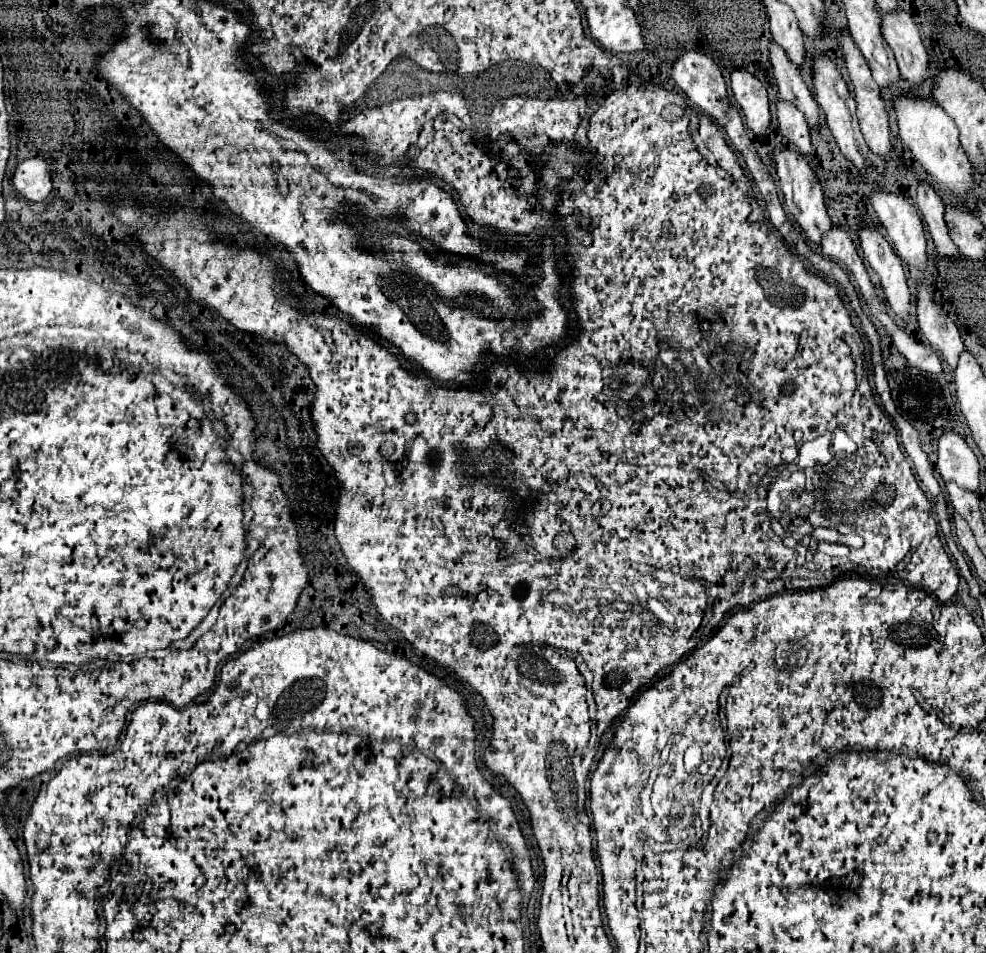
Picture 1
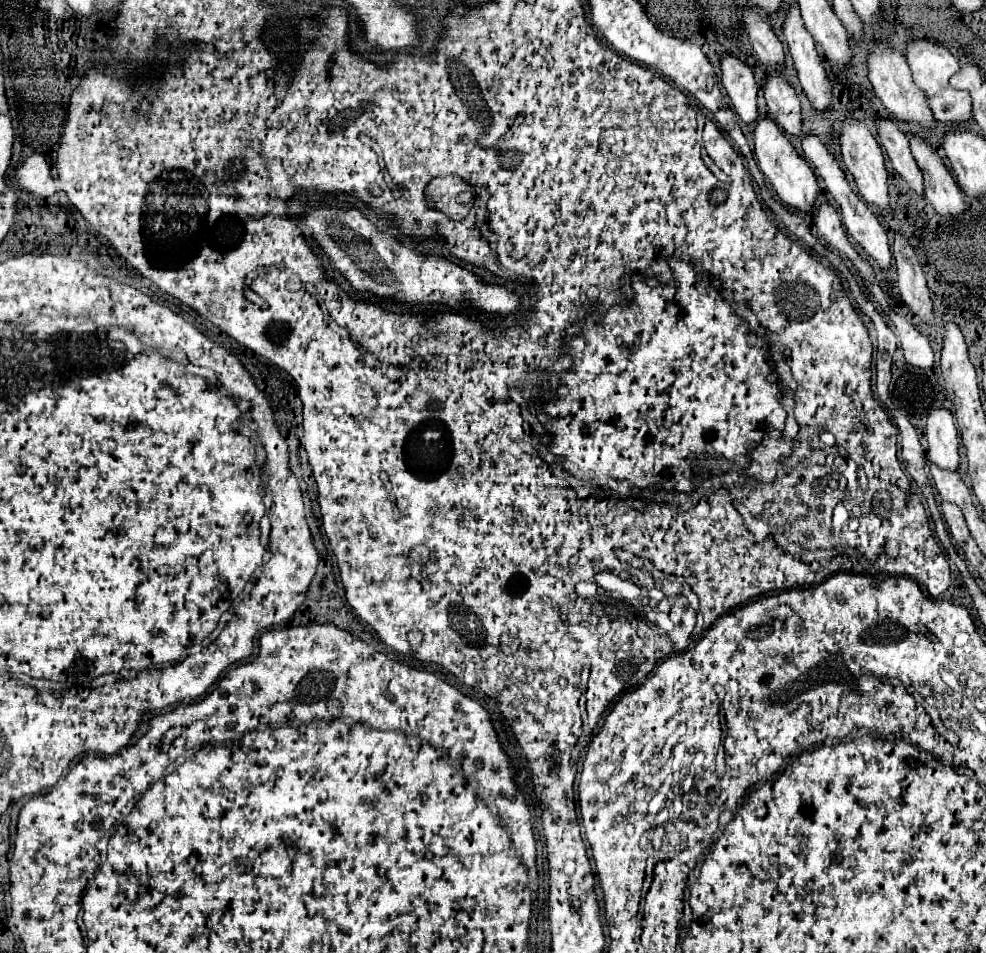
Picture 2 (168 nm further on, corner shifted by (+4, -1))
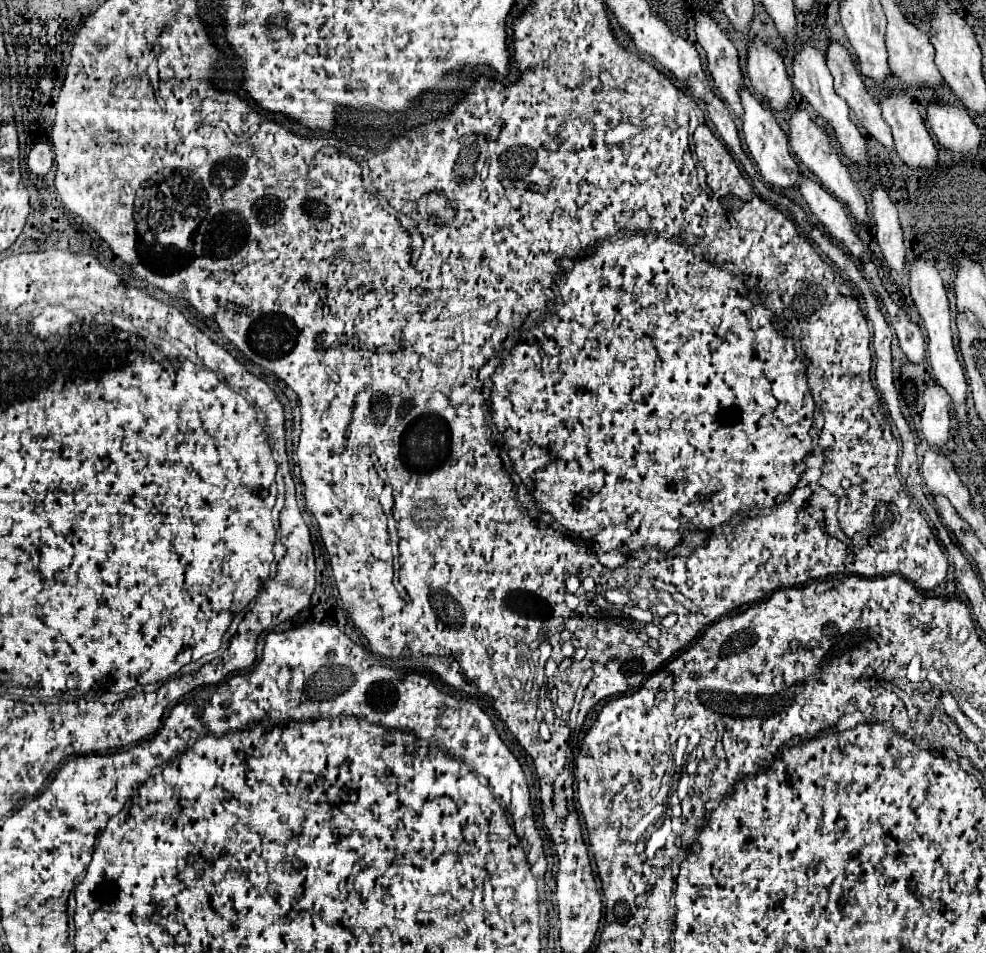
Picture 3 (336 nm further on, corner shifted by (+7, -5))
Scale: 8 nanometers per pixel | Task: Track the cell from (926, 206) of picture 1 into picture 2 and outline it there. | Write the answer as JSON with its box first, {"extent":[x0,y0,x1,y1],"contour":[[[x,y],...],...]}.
{"extent":[877,120,925,196],"contour":[[[877,120],[877,128],[879,128],[881,146],[889,154],[893,168],[905,178],[905,182],[919,196],[923,196],[923,192],[925,192],[923,172],[921,172],[917,160],[913,160],[913,154],[909,148],[909,138],[891,120]]]}

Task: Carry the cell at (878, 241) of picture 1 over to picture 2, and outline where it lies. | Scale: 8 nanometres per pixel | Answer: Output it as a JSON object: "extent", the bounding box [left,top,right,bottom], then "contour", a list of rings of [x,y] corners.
{"extent":[803,136,893,270],"contour":[[[805,136],[805,138],[803,138],[803,154],[805,154],[805,158],[809,158],[809,160],[815,164],[817,172],[823,176],[825,186],[827,186],[827,192],[829,192],[829,196],[835,200],[835,204],[839,206],[841,216],[843,216],[843,224],[845,224],[849,236],[853,238],[853,242],[855,242],[873,262],[877,262],[883,270],[891,270],[893,254],[891,254],[891,248],[889,248],[887,232],[885,232],[885,228],[879,224],[877,216],[871,212],[869,204],[863,202],[863,200],[851,190],[851,186],[847,184],[845,174],[843,174],[843,170],[839,168],[835,156],[825,150],[825,146],[821,144],[821,140],[819,140],[817,136]]]}

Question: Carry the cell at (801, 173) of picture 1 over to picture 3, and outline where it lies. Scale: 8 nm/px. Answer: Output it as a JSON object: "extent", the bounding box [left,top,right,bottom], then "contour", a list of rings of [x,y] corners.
{"extent":[740,88,800,188],"contour":[[[746,88],[740,90],[740,102],[742,102],[742,108],[744,108],[744,116],[742,116],[744,140],[746,140],[748,152],[754,158],[760,174],[764,176],[766,182],[770,182],[776,188],[794,188],[798,178],[800,178],[800,172],[798,172],[794,158],[790,156],[788,138],[786,138],[784,130],[778,126],[774,112],[770,108],[764,108]]]}

